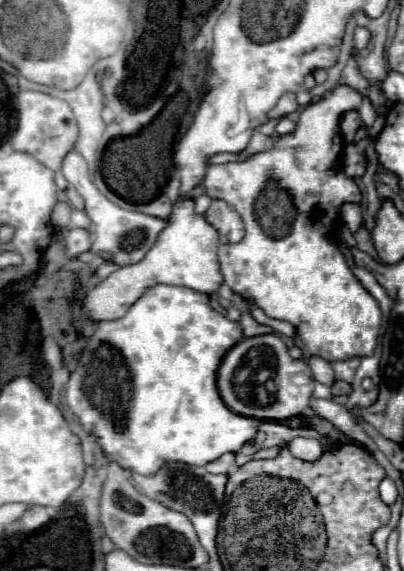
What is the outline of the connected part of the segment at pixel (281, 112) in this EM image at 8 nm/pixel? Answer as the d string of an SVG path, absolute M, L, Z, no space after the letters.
M284 93L284 95L280 97L280 101L278 101L278 105L270 111L270 117L280 119L280 117L284 117L284 115L288 115L288 113L296 111L296 109L298 109L296 95L294 95L294 93Z

